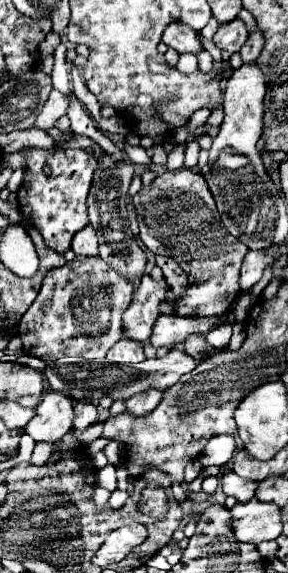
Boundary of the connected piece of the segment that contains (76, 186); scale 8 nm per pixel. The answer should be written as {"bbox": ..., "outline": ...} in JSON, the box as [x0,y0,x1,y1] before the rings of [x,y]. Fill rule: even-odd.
{"bbox":[18,148,98,252],"outline":[[[24,148],[20,154],[26,160],[24,182],[18,190],[18,206],[26,222],[30,222],[44,238],[46,246],[56,252],[66,252],[74,232],[88,226],[88,192],[92,176],[98,168],[92,154],[86,150],[62,150],[62,148]],[[48,166],[48,174],[46,168]]]}

